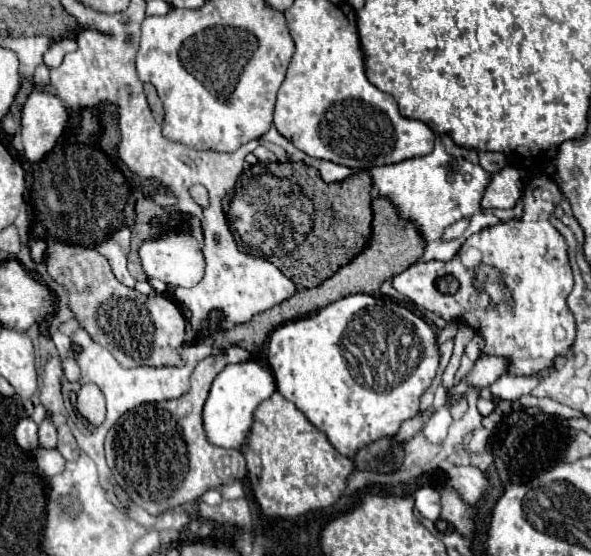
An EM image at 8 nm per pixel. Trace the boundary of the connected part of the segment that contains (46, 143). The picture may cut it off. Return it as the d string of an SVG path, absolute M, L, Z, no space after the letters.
M34 89L22 107L22 143L30 161L40 161L66 131L70 113L52 91Z

